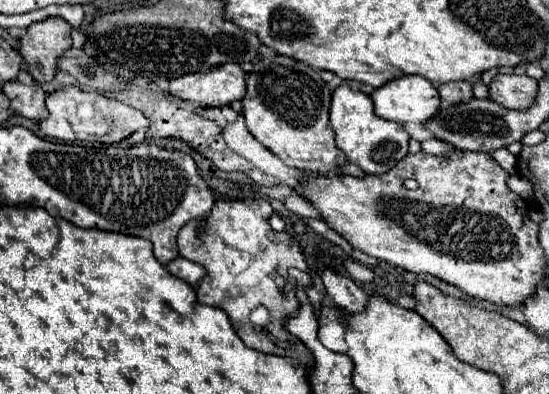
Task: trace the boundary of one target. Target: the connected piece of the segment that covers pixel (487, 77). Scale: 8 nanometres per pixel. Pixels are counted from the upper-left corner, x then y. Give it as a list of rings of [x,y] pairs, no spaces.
[[[498,67],[498,68],[490,69],[489,71],[485,71],[484,73],[481,74],[482,82],[487,87],[489,87],[493,81],[493,78],[499,73],[502,74],[517,73],[517,69],[509,69],[509,67]]]

